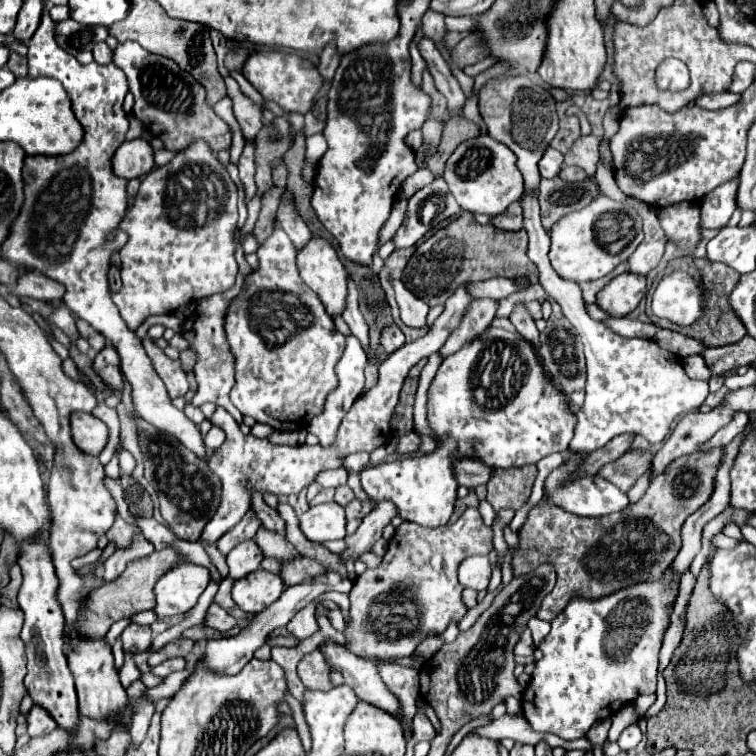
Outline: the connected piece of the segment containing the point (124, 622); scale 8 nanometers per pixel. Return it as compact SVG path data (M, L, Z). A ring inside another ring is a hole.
M123 618L116 623L114 623L106 634L106 641L112 646L116 639L121 635L124 629L131 623L130 618Z

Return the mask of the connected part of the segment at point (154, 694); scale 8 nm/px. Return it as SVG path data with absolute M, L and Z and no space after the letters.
M182 669L182 671L174 671L174 673L170 673L168 677L164 677L164 681L162 681L160 685L146 689L144 697L146 697L148 701L172 699L172 697L180 691L182 683L186 683L186 679L188 679L192 673L194 673L194 671L188 671L188 669Z

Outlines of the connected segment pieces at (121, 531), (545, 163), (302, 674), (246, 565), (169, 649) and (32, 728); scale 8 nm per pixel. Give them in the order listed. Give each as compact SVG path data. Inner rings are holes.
M116 515L116 521L114 521L114 525L110 527L110 531L106 533L106 537L108 537L110 541L114 541L116 547L126 547L126 545L132 541L132 533L134 533L134 531L138 531L138 527L128 525L122 517Z
M552 147L546 149L544 157L540 159L540 175L544 179L552 179L558 175L558 171L562 169L562 161L564 161L564 155Z
M312 651L312 653L304 655L302 661L298 663L298 677L302 679L306 689L328 691L332 687L328 675L330 675L330 667L322 659L320 651Z
M242 541L238 543L228 555L226 555L226 563L230 569L230 577L232 579L242 579L248 573L260 569L260 561L264 559L262 551L256 547L256 541Z
M178 639L174 643L168 643L162 651L152 653L148 663L150 663L150 667L154 667L154 665L166 661L166 659L172 659L172 657L186 657L192 651L192 647L194 647L192 639Z
M32 707L28 713L28 735L30 737L38 737L38 735L46 735L52 729L56 729L54 719L50 719L48 711L42 711L42 707Z

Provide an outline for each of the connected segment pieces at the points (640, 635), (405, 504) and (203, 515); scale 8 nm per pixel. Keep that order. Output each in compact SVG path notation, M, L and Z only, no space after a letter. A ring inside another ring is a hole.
M670 565L658 583L638 583L598 599L586 599L580 595L570 599L566 609L554 617L550 633L538 645L542 659L536 661L532 681L522 699L524 717L534 731L554 733L568 741L580 739L594 723L612 717L620 707L632 703L638 695L656 691L658 653L670 625L672 603L678 597L678 591L674 591L678 589L678 581L680 573Z
M496 317L478 339L474 339L472 343L466 343L466 347L448 355L442 361L442 365L428 389L426 411L428 411L428 425L434 431L434 435L438 437L436 449L432 453L426 453L424 457L410 457L404 461L382 463L376 467L368 467L360 473L362 489L368 493L368 497L372 501L390 499L396 503L398 515L402 519L414 521L424 527L446 525L448 519L452 517L454 503L458 499L458 481L454 477L454 465L458 461L476 459L490 467L502 467L502 469L538 463L542 457L548 457L552 453L558 453L558 451L564 453L568 449L568 443L574 437L574 427L576 427L570 397L548 375L548 369L542 365L542 361L536 353L536 347L528 339L522 339L522 335L518 335L518 331L514 331L514 325L510 323L508 317ZM484 349L494 349L494 361L506 361L506 363L510 361L510 399L506 399L506 403L502 403L500 409L480 407L480 405L476 405L474 395L472 395L470 375L476 369Z
M138 419L140 449L144 455L146 481L156 489L160 499L160 513L170 525L172 533L184 541L198 541L204 525L214 515L220 497L220 479L208 469L208 463L198 459L192 451L182 447L174 437L160 433L150 423Z

